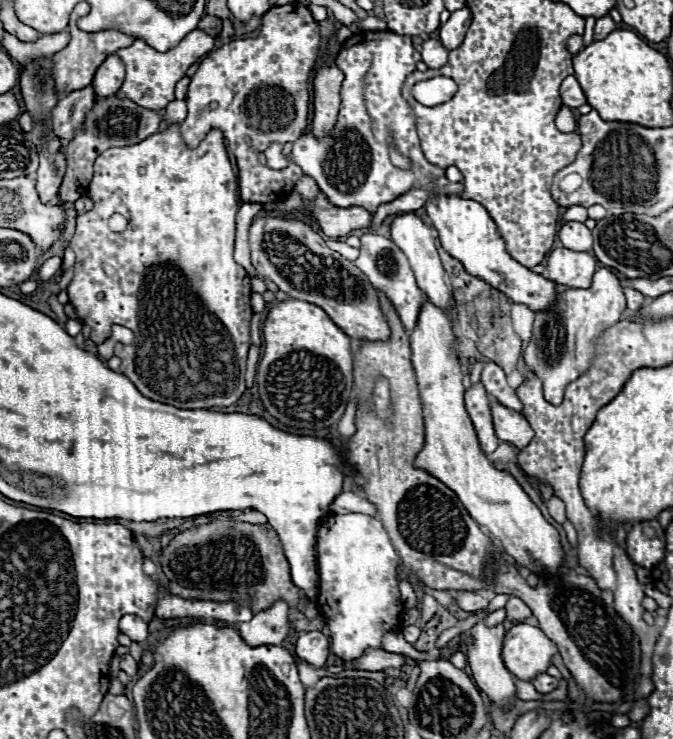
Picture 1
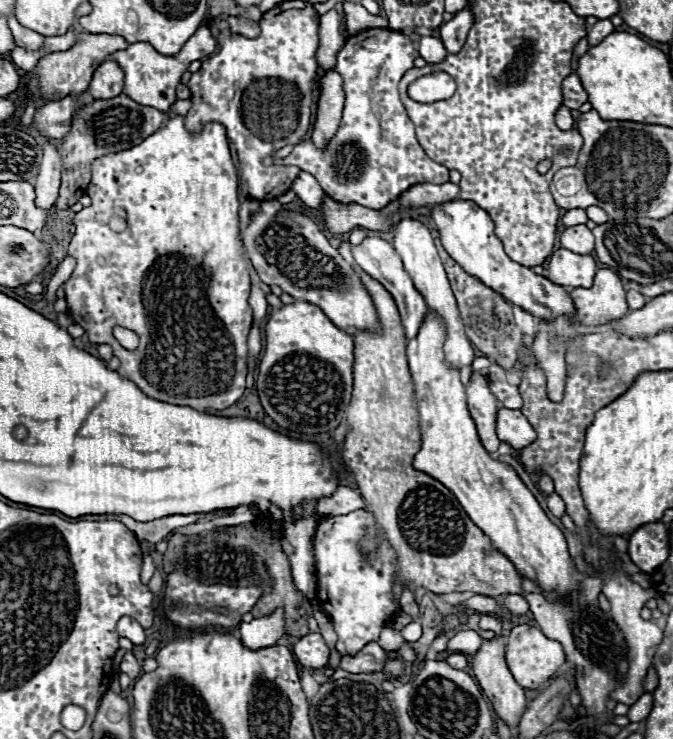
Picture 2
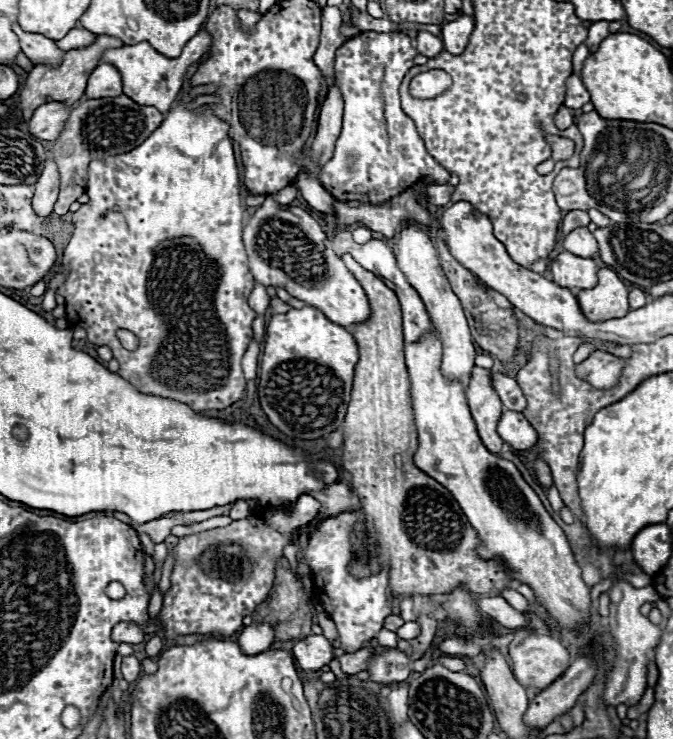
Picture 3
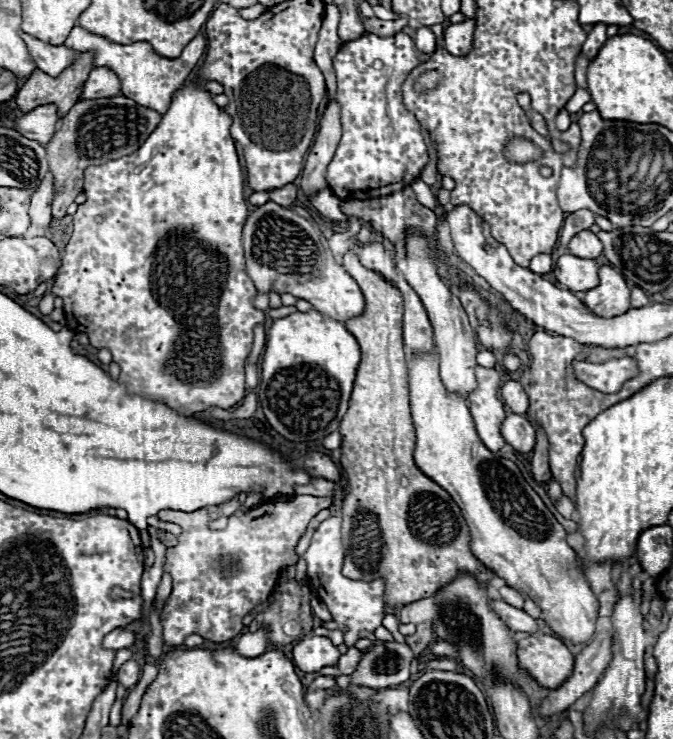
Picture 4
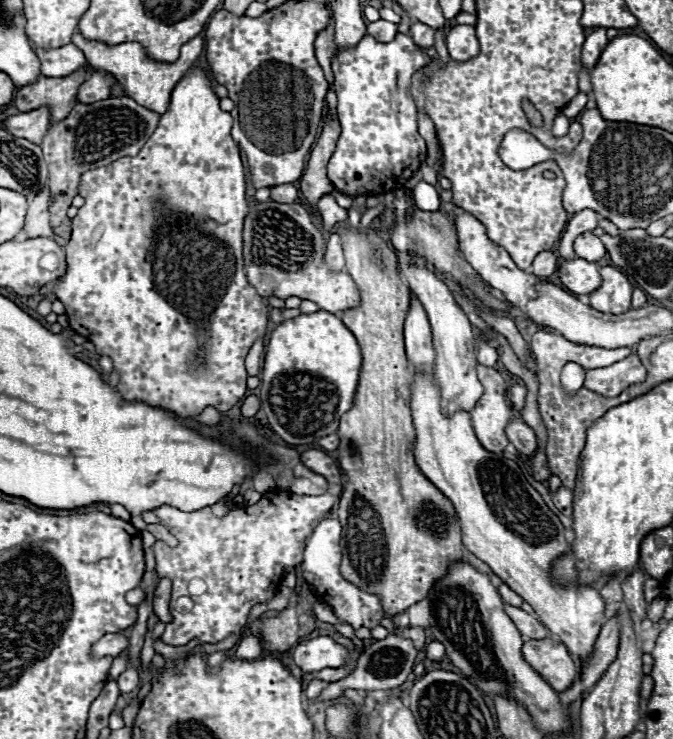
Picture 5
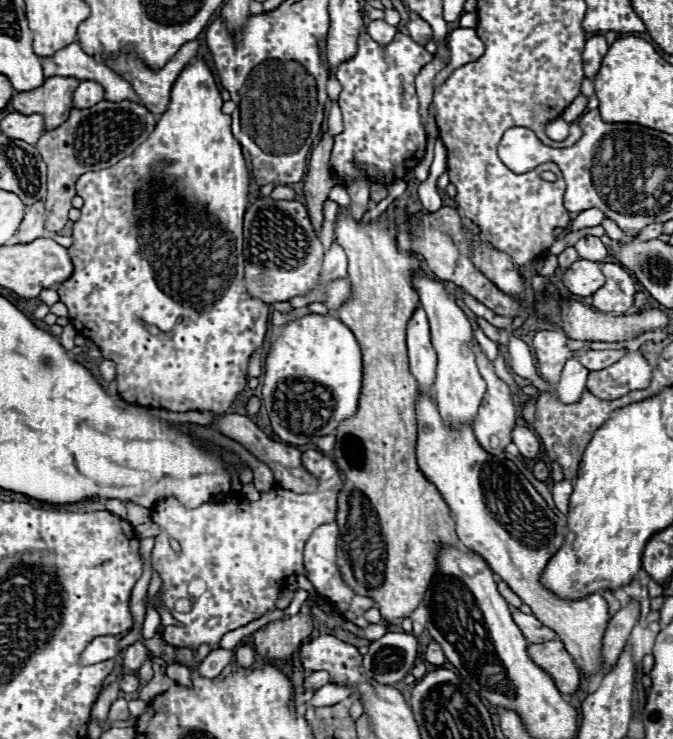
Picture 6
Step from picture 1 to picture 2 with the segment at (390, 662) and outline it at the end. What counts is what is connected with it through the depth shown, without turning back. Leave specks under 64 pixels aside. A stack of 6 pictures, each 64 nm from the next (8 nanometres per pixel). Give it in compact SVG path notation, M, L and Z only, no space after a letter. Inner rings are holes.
M370 642L356 656L342 656L340 668L346 672L378 672L392 658L376 642Z

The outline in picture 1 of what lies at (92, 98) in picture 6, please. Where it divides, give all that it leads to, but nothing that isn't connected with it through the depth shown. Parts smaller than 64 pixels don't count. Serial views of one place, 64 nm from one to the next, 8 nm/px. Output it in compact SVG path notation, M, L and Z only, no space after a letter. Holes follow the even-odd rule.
M112 54L98 68L92 86L96 90L96 96L112 96L112 94L116 94L120 90L122 82L124 82L124 66L122 66L122 60L116 54Z

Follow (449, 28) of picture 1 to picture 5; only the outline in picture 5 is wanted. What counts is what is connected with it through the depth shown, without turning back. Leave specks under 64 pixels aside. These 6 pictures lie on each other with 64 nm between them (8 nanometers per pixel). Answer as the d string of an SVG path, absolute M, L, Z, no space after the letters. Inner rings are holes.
M460 24L454 26L448 32L446 46L452 60L464 62L464 60L474 58L478 54L478 40L474 34L474 26L460 26Z

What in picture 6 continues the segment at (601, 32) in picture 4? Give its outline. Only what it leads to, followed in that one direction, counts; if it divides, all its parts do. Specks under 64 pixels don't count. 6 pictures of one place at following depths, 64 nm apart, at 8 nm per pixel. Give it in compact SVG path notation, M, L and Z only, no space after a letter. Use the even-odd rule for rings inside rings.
M594 34L586 40L582 56L584 56L584 72L588 78L596 76L606 52L608 52L608 44L606 44L606 38L602 34Z

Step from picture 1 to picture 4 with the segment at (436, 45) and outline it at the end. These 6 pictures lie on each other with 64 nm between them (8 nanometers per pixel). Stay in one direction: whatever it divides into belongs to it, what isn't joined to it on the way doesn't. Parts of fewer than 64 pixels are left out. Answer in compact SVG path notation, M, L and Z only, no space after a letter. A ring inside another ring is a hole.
M418 28L414 42L422 54L432 54L436 50L436 36L432 34L430 28Z

